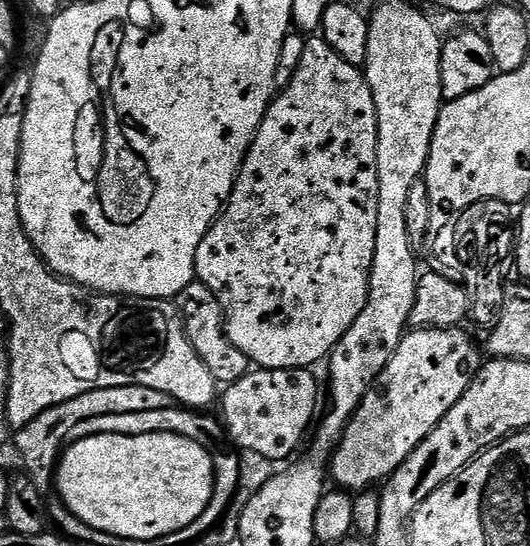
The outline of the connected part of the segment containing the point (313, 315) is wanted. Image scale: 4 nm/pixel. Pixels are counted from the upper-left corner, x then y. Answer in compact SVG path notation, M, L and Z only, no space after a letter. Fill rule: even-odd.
M312 36L306 41L298 72L285 90L279 91L268 106L266 116L258 128L244 157L232 195L228 197L216 222L208 229L202 244L198 244L196 257L196 278L218 300L224 313L224 330L229 340L242 352L246 352L249 363L266 370L295 370L315 367L315 362L323 363L331 355L332 349L346 336L350 324L358 320L368 299L368 281L374 260L374 244L378 228L378 164L376 163L376 109L374 96L368 87L365 71L354 64L346 64L323 36Z

